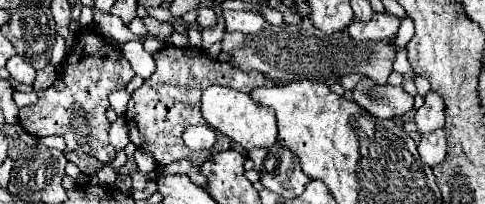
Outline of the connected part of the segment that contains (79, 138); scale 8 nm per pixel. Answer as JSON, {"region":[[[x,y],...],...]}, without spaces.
{"region":[[[82,27],[78,31],[78,43],[60,67],[60,75],[48,89],[38,93],[38,103],[20,109],[18,121],[34,137],[60,135],[66,141],[66,151],[86,153],[102,163],[112,163],[116,149],[108,141],[108,95],[116,89],[124,89],[130,77],[134,77],[134,71],[122,51],[110,45],[92,27]]]}

